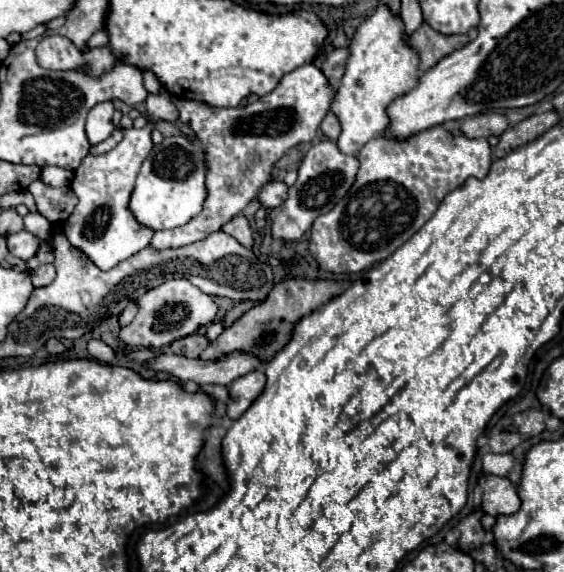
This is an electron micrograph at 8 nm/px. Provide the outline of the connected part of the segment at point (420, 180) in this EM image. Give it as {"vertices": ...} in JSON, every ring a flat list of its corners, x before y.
{"vertices":[[431,127,417,133,407,141,391,141,387,137,371,139,357,155,361,161,357,181,329,213,319,215,311,227,309,253,315,257,319,267,327,273,359,273,387,259,397,247,401,247,411,235,415,235,437,211,439,203,447,193,461,187,465,179,483,179,491,165,491,147,487,139,467,139,465,135,451,135,445,127]]}

